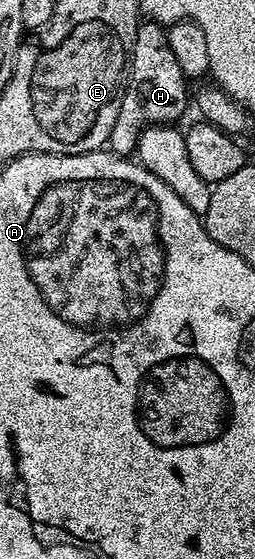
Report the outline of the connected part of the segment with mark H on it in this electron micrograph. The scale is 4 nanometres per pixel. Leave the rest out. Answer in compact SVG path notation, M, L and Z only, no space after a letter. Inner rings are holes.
M143 21L136 32L136 40L128 50L126 95L122 97L120 112L116 116L116 124L110 133L109 149L115 154L133 155L138 148L138 137L142 135L142 131L147 126L177 123L177 118L186 110L186 86L188 86L188 79L184 76L184 72L180 72L180 64L176 61L176 55L172 53L172 48L168 45L165 29L159 23Z

